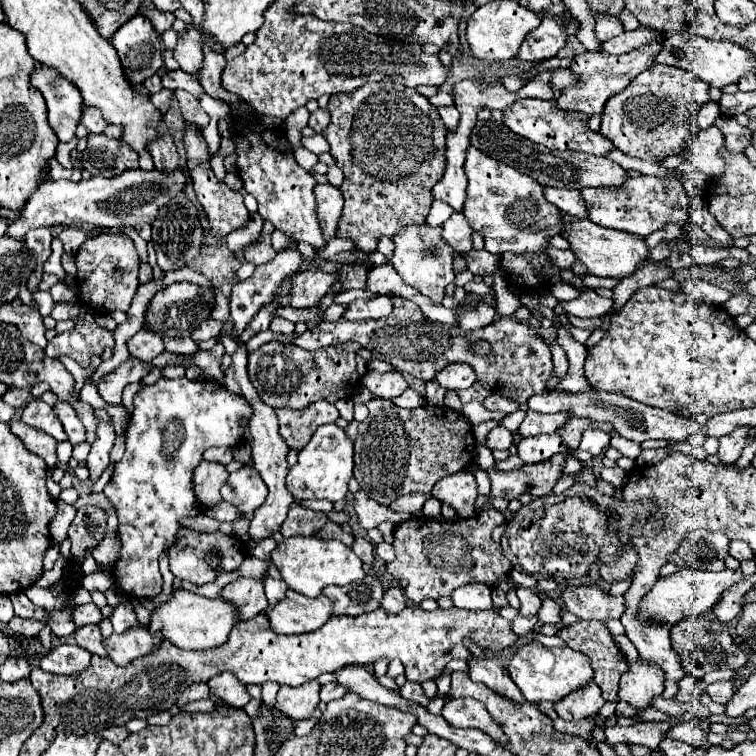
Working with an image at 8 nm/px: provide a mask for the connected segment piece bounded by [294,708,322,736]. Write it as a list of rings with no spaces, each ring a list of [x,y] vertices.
[[[317,708],[311,718],[302,721],[294,722],[294,734],[295,736],[306,736],[312,728],[319,722],[322,712]]]

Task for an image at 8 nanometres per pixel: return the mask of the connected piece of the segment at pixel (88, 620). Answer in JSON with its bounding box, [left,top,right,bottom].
[72,602,104,628]

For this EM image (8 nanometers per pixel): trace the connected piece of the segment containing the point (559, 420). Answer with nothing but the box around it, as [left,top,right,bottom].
[520,410,572,436]

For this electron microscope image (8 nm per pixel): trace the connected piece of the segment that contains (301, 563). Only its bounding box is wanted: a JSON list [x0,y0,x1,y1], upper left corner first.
[270,536,366,598]

